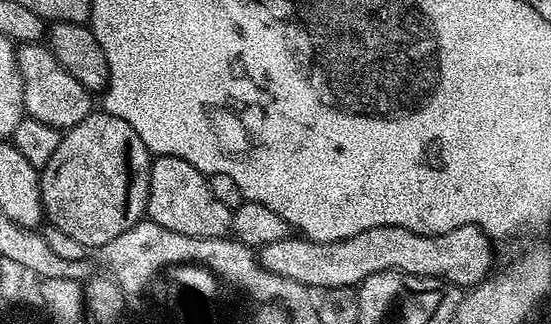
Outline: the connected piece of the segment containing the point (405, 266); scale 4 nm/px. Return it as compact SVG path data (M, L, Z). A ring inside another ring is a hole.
M400 226L369 227L352 238L330 243L316 243L303 236L289 236L279 242L264 244L259 248L259 260L262 268L281 277L292 278L311 289L331 290L336 288L352 288L366 280L374 273L407 272L417 276L431 276L437 280L446 280L460 290L469 290L491 275L490 263L494 260L492 241L485 232L476 226L460 226L456 230L448 230L448 234L421 236L412 230L404 230Z

